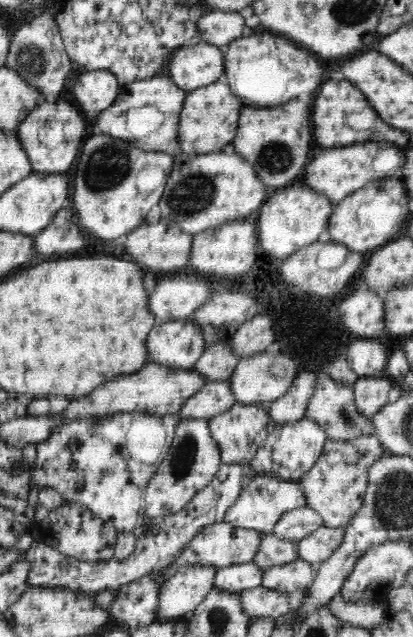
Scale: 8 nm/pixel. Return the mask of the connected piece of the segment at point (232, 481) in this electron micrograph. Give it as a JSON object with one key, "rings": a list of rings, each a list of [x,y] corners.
{"rings":[[[250,460],[243,462],[221,464],[216,477],[201,489],[179,512],[150,518],[145,516],[141,523],[133,529],[135,535],[135,550],[130,557],[120,561],[80,561],[46,545],[38,536],[25,552],[25,558],[30,562],[28,587],[57,588],[62,586],[74,592],[82,592],[88,596],[99,596],[104,590],[118,589],[120,586],[132,583],[141,577],[148,576],[152,571],[166,569],[172,561],[178,559],[184,547],[192,541],[204,526],[224,522],[227,509],[238,499],[240,491],[248,481],[257,475],[250,466]]]}

